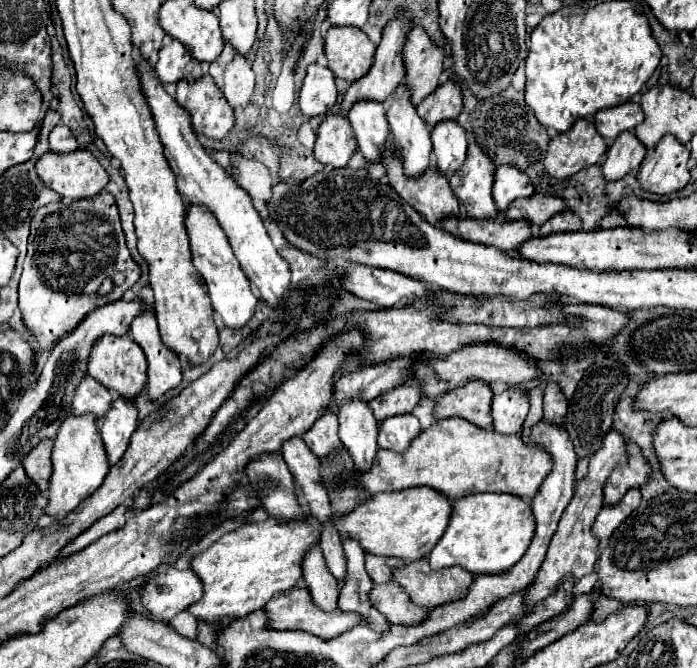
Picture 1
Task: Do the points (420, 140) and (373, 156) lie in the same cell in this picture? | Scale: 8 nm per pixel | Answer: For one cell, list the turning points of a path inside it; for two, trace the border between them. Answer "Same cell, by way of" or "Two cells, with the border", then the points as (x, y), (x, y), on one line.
Two cells, with the border (387, 104), (386, 118), (389, 124), (389, 135), (391, 144)

